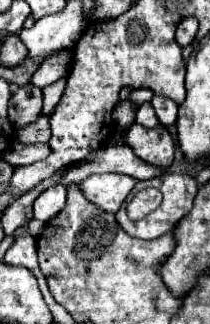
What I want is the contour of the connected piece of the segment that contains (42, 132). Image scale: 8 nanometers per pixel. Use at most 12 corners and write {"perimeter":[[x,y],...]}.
{"perimeter":[[47,116],[25,128],[17,128],[17,140],[23,144],[47,144]]}

